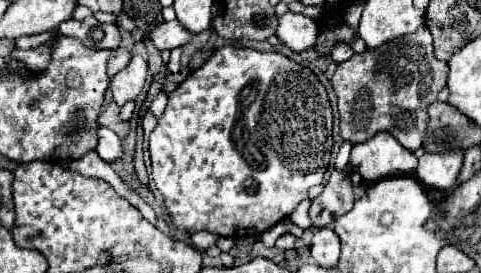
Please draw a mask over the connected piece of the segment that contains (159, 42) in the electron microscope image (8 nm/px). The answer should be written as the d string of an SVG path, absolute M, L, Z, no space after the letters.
M173 20L173 22L163 22L163 24L155 26L151 30L149 38L157 50L173 50L173 48L189 42L193 38L193 34L185 32L185 28L181 28L181 24L177 24L177 20Z

